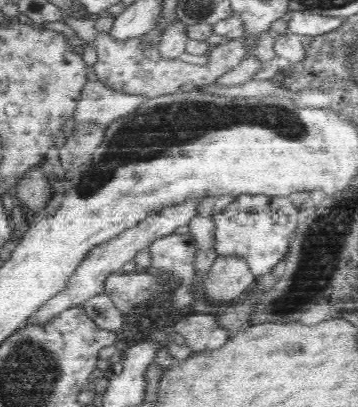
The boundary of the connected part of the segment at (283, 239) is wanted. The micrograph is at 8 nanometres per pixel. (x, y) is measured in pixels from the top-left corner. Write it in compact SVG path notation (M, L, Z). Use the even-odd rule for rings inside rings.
M243 193L230 196L229 204L211 216L215 225L214 252L219 259L243 260L255 280L270 273L281 261L291 256L291 238L296 230L295 206L288 196L266 193Z

